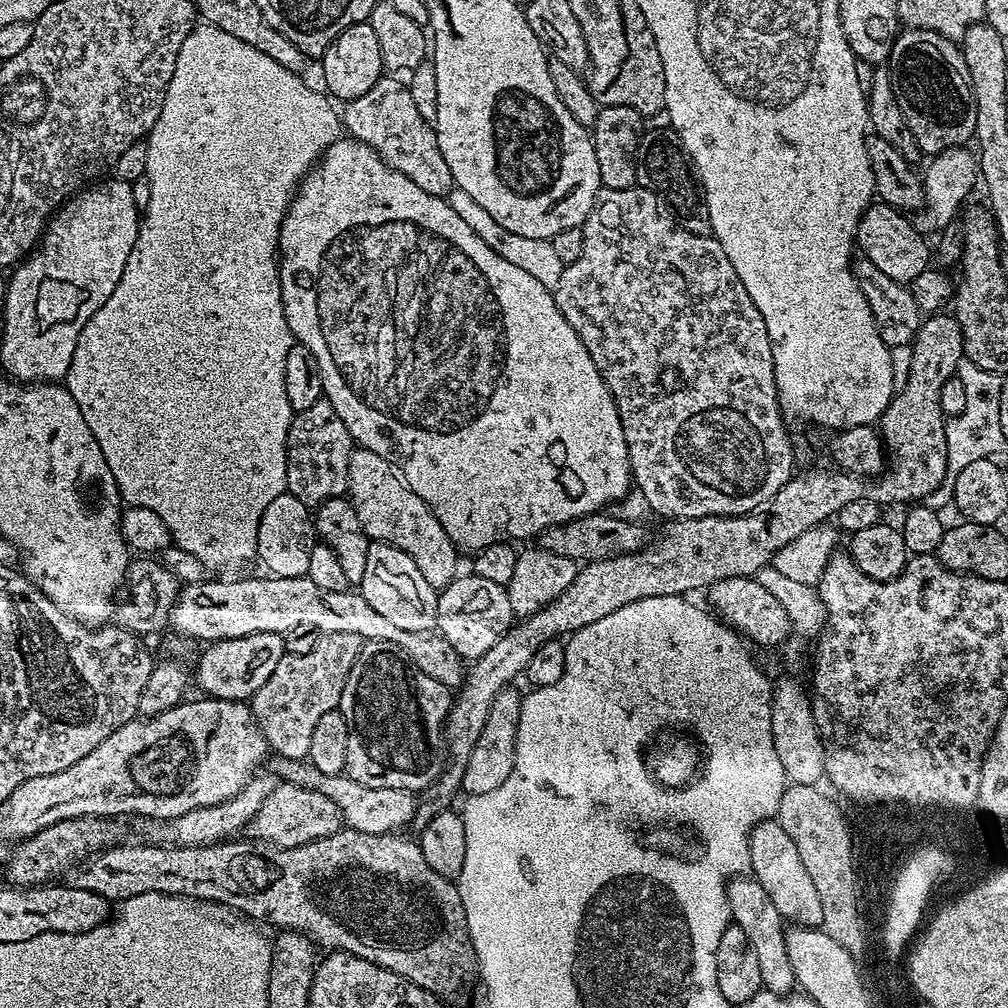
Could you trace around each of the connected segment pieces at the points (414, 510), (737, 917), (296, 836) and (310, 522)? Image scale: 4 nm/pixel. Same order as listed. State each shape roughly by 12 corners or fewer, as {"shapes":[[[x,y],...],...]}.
{"shapes":[[[372,448],[347,495],[369,541],[410,554],[432,588],[456,579],[444,522]],[[751,875],[728,881],[731,923],[746,930],[764,988],[791,993],[786,921]],[[277,783],[250,825],[293,848],[341,831],[326,794]],[[284,491],[262,510],[267,575],[307,576],[313,513]]]}

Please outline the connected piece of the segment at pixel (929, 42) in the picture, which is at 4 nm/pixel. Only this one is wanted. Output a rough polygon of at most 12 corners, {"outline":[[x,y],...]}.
{"outline":[[897,35],[886,64],[921,153],[975,137],[957,41]]}

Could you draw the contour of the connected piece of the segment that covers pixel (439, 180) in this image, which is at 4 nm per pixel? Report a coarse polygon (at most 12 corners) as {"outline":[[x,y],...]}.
{"outline":[[403,79],[347,101],[342,124],[426,194],[450,166]]}

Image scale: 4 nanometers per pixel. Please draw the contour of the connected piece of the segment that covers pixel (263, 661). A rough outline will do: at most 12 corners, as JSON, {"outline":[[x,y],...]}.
{"outline":[[278,632],[209,643],[205,697],[247,701],[286,655]]}

